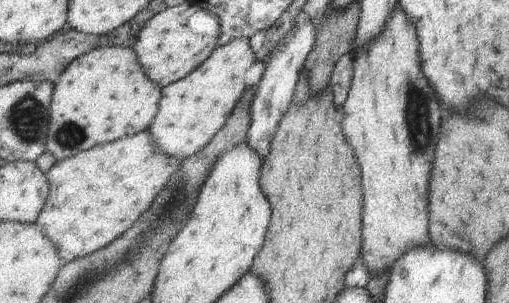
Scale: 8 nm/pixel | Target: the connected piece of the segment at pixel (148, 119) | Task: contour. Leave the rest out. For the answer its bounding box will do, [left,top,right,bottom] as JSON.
[47,46,163,161]

